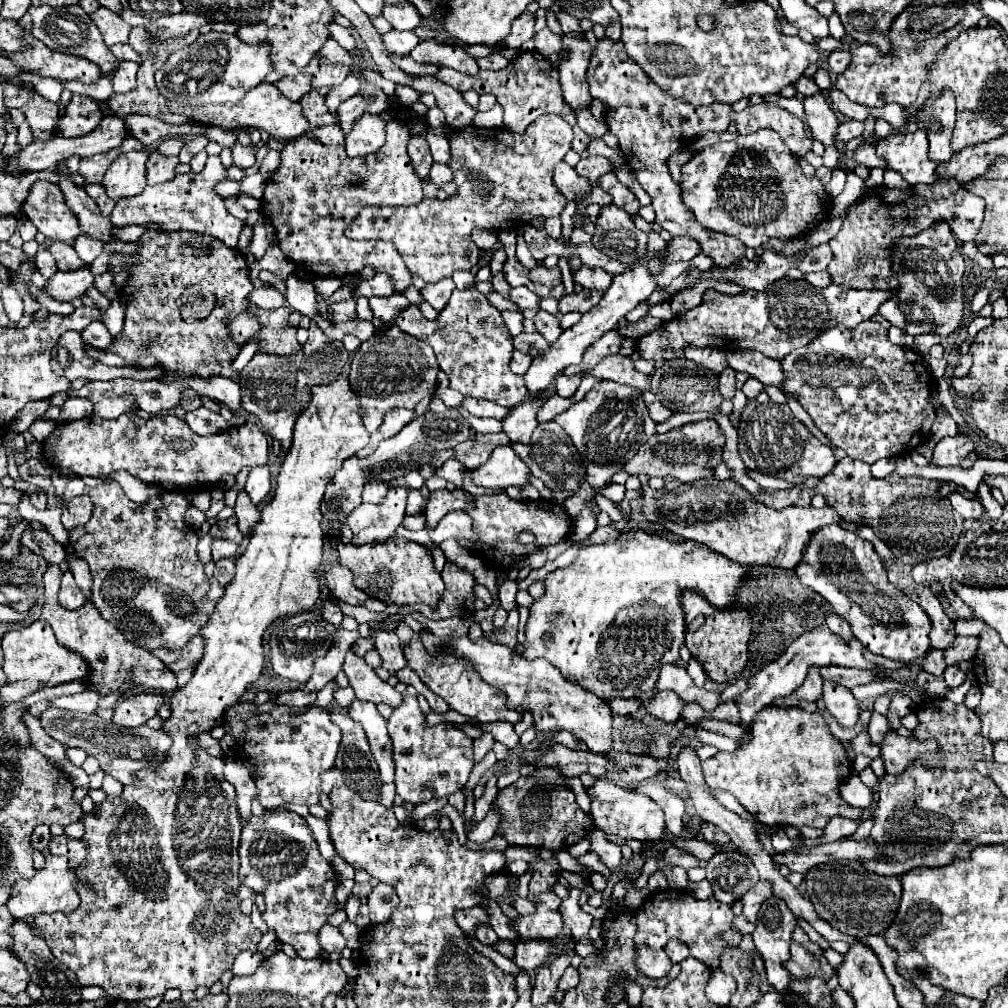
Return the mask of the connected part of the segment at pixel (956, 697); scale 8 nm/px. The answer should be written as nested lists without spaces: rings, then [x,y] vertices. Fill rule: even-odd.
[[[968,672],[968,678],[966,678],[966,682],[962,684],[962,686],[958,686],[958,688],[948,688],[946,690],[946,694],[944,694],[944,698],[948,698],[950,702],[954,702],[954,704],[962,704],[964,702],[964,696],[966,696],[966,692],[972,688],[972,672]]]

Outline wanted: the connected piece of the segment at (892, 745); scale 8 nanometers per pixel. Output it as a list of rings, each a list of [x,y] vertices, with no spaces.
[[[888,732],[884,736],[884,742],[880,744],[880,752],[884,758],[884,768],[888,774],[902,774],[906,766],[914,760],[914,754],[930,754],[940,752],[936,742],[930,740],[918,740],[918,738],[904,738],[896,732]]]

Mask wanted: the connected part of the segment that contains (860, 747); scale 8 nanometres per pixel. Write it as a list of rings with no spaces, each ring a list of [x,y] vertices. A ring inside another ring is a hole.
[[[862,732],[862,736],[856,736],[852,740],[852,744],[854,744],[858,754],[866,754],[868,758],[876,758],[878,756],[878,750],[872,746],[872,742],[868,742],[868,734],[866,732]]]

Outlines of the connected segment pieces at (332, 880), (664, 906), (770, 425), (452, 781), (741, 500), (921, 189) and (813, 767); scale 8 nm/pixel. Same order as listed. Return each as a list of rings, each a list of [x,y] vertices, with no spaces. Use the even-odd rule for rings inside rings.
[[[266,810],[262,818],[252,816],[240,840],[240,882],[264,896],[266,912],[262,918],[268,928],[276,930],[282,944],[294,946],[302,958],[320,956],[318,932],[338,910],[334,896],[338,878],[330,862],[322,858],[302,816],[290,810]]]
[[[664,890],[656,896],[648,898],[638,910],[636,910],[636,962],[644,976],[648,978],[664,978],[672,964],[666,954],[666,944],[670,938],[676,938],[680,942],[686,942],[690,948],[690,954],[710,968],[720,968],[720,958],[724,954],[726,946],[740,944],[742,936],[738,936],[732,930],[732,906],[718,902],[716,898],[696,900],[684,890]]]
[[[748,378],[742,386],[742,392],[748,398],[748,404],[742,412],[738,424],[738,450],[742,462],[748,470],[758,470],[760,474],[768,474],[774,478],[782,478],[792,484],[802,484],[808,478],[824,478],[836,466],[834,452],[830,446],[822,444],[816,436],[812,436],[806,426],[792,414],[788,404],[778,404],[768,400],[760,404],[756,398],[764,392],[764,384],[756,378]]]
[[[406,696],[400,708],[396,708],[388,719],[388,732],[394,744],[394,764],[396,764],[396,792],[398,796],[412,804],[420,806],[432,798],[450,796],[468,782],[470,770],[474,766],[472,758],[472,740],[456,728],[446,724],[424,728],[424,714],[415,696]]]
[[[726,480],[724,494],[718,496],[714,490],[690,490],[682,494],[674,494],[674,514],[664,516],[658,524],[678,534],[680,538],[692,538],[696,542],[704,542],[712,550],[744,564],[764,564],[772,568],[794,568],[800,558],[802,550],[812,536],[814,530],[826,524],[834,524],[840,520],[840,516],[830,508],[800,508],[800,506],[788,506],[784,510],[768,508],[760,502],[752,502],[750,496],[742,486],[738,486],[732,480]]]
[[[934,182],[934,184],[916,184],[910,192],[888,190],[884,186],[866,192],[866,200],[860,200],[856,208],[846,216],[840,232],[828,242],[834,250],[834,258],[828,264],[828,274],[834,284],[850,288],[872,288],[872,290],[894,290],[896,278],[884,262],[888,244],[896,242],[902,236],[916,236],[920,230],[928,228],[934,220],[946,220],[952,226],[952,232],[968,242],[974,240],[984,218],[984,200],[968,190],[956,190],[952,182]],[[864,258],[880,258],[880,262],[864,262]]]
[[[768,706],[768,710],[760,710],[756,714],[756,722],[752,722],[752,742],[736,748],[734,752],[718,752],[716,756],[702,762],[704,780],[710,788],[728,790],[750,814],[754,820],[762,822],[768,828],[774,826],[814,826],[824,828],[834,814],[858,818],[862,814],[860,808],[848,806],[840,794],[838,786],[850,776],[850,760],[838,740],[828,732],[824,718],[818,712],[806,712],[804,708],[776,708]]]

